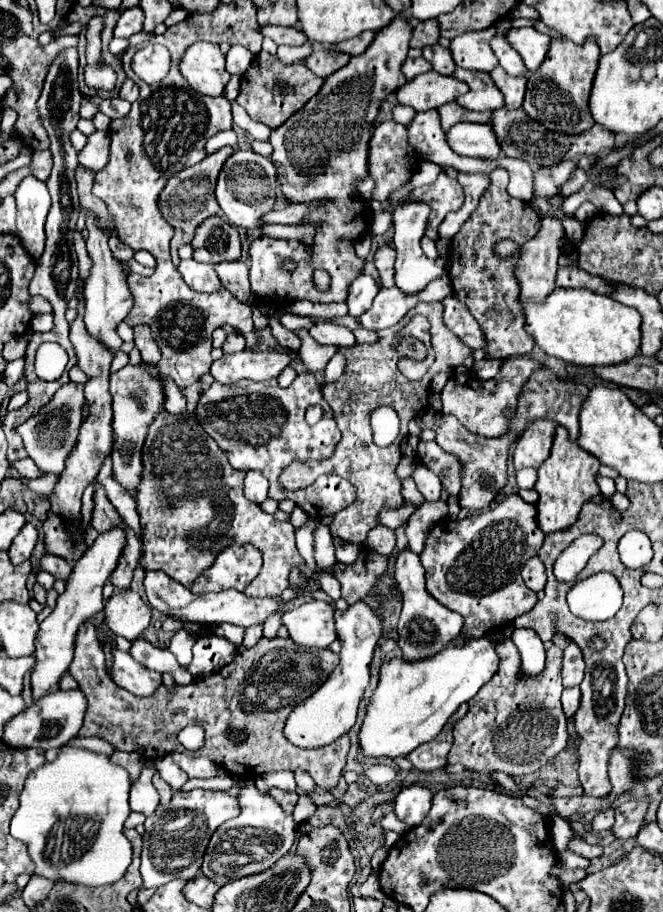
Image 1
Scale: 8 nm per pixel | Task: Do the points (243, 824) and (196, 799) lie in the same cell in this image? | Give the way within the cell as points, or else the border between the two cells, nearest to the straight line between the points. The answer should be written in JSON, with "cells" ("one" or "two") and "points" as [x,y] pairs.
{"cells":"two","points":[[200,874],[203,858],[211,836],[217,831],[217,828],[221,827],[221,824],[236,818],[241,813],[238,797],[244,785],[244,780]]}

